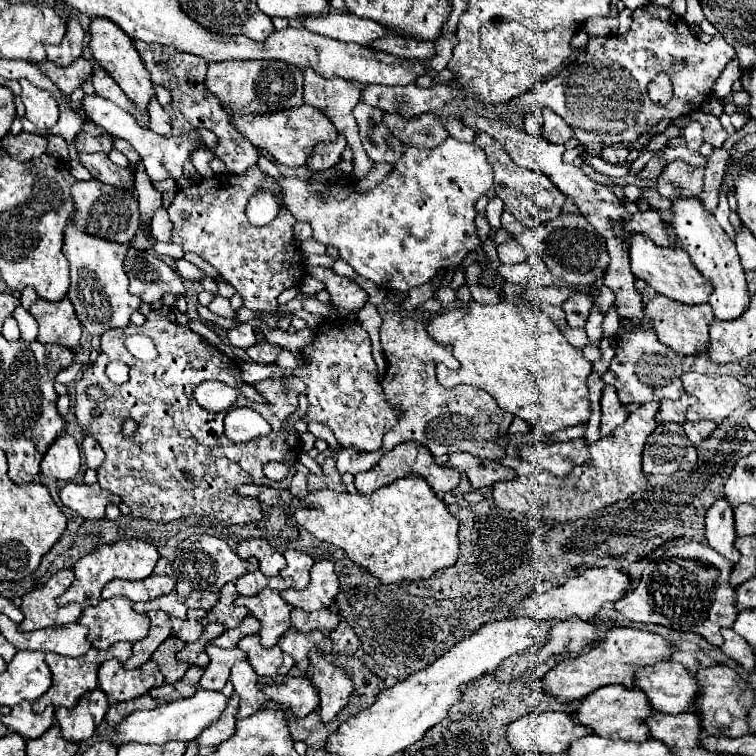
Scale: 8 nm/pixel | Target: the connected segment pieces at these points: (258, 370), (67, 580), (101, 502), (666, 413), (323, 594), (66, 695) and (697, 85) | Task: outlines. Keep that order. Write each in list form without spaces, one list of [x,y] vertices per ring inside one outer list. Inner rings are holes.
[[[254,362],[241,363],[239,366],[244,383],[254,385],[265,379],[266,370],[263,366]]]
[[[62,569],[44,587],[26,593],[20,605],[24,613],[24,621],[18,625],[18,629],[34,631],[34,629],[60,627],[78,621],[82,613],[82,607],[78,603],[72,603],[68,607],[58,607],[54,601],[60,593],[64,593],[70,587],[72,581],[74,581],[74,573],[70,569]]]
[[[66,483],[60,489],[60,499],[66,507],[76,511],[84,519],[102,519],[108,503],[118,505],[122,501],[118,495],[102,489],[98,483],[94,483],[94,485]]]
[[[682,393],[682,397],[678,401],[660,401],[660,409],[656,413],[656,421],[658,423],[666,423],[666,421],[676,421],[678,425],[684,423],[684,413],[686,409],[694,403],[694,399],[688,393]]]
[[[330,565],[326,569],[320,567],[312,567],[312,575],[310,575],[310,585],[304,591],[296,591],[296,589],[286,589],[282,591],[282,599],[290,605],[290,607],[300,607],[308,613],[330,607],[338,595],[338,577],[334,573],[324,573],[324,571],[332,571]]]
[[[114,643],[110,649],[90,649],[86,655],[82,657],[62,657],[62,655],[56,655],[56,653],[46,653],[46,663],[52,671],[52,685],[50,689],[32,705],[36,713],[42,713],[48,705],[54,705],[54,707],[66,707],[66,709],[72,709],[82,695],[86,695],[88,691],[94,691],[96,689],[96,673],[98,673],[98,667],[108,661],[108,659],[118,659],[120,663],[124,663],[128,657],[132,655],[132,645],[130,643]]]
[[[646,3],[632,13],[632,29],[626,35],[590,37],[588,45],[578,53],[576,61],[568,69],[562,69],[558,75],[534,85],[514,101],[488,109],[498,117],[504,117],[506,113],[528,117],[536,107],[548,107],[574,129],[574,137],[582,145],[630,143],[662,119],[686,117],[700,109],[711,94],[714,81],[734,55],[734,47],[725,39],[712,37],[710,43],[702,43],[690,33],[688,23],[680,15],[672,13],[668,7]],[[676,57],[686,61],[682,71],[672,69],[672,61]],[[658,73],[666,73],[674,85],[672,99],[666,107],[658,107],[646,91],[646,85]]]

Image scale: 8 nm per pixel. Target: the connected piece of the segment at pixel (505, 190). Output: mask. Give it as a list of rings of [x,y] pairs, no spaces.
[[[478,133],[474,143],[478,147],[482,147],[488,163],[494,169],[494,191],[496,191],[496,197],[500,197],[504,201],[504,211],[512,213],[524,227],[536,227],[538,223],[556,219],[562,213],[562,205],[564,205],[566,197],[560,191],[556,191],[556,185],[548,177],[544,177],[542,173],[530,171],[530,169],[518,167],[508,157],[508,153],[502,149],[502,145],[496,143],[494,139],[488,139],[486,133]]]

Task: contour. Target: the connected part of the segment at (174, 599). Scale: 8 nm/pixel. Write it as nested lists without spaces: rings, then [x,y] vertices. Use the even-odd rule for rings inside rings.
[[[172,591],[168,595],[162,595],[160,599],[146,601],[146,603],[134,603],[134,611],[138,611],[138,613],[148,613],[152,609],[160,609],[160,611],[172,615],[172,617],[186,619],[186,605],[180,601],[176,591]]]

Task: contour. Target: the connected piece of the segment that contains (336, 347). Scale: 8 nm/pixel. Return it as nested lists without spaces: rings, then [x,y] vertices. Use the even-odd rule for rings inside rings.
[[[332,323],[328,329],[316,333],[314,341],[304,347],[302,355],[302,367],[285,369],[272,364],[268,377],[291,375],[302,379],[310,399],[310,411],[304,415],[306,423],[320,421],[328,425],[342,447],[354,445],[362,451],[378,451],[384,433],[398,421],[400,413],[396,409],[392,411],[384,399],[368,333],[358,323]]]

